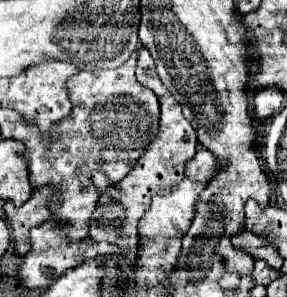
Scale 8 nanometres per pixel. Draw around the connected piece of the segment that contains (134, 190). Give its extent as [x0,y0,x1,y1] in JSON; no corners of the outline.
[89,49,197,247]

